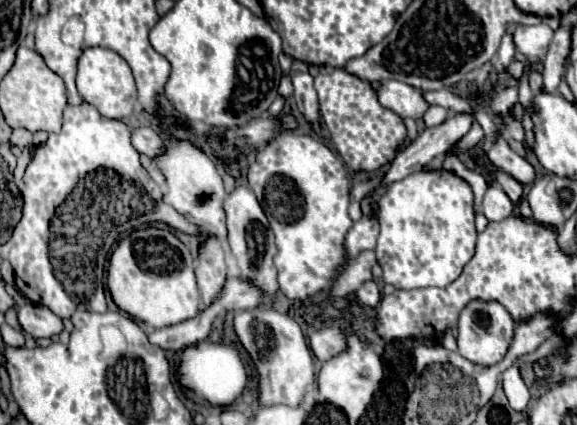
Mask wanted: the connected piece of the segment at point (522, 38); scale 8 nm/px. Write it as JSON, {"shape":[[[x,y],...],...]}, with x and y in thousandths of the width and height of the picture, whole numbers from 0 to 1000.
{"shape":[[[945,52],[931,56],[931,61],[896,56],[896,66],[889,75],[889,104],[913,136],[945,136],[948,99],[955,101],[958,82],[960,73]]]}

